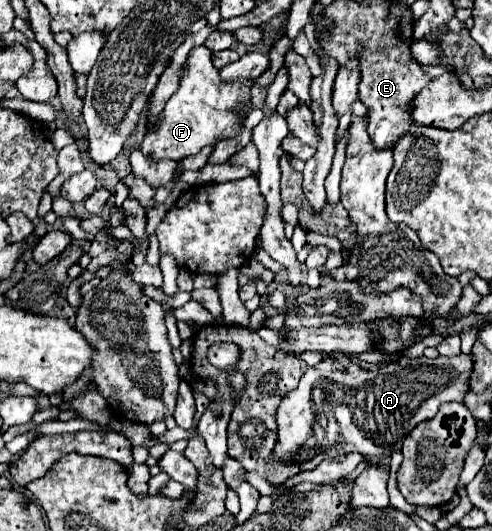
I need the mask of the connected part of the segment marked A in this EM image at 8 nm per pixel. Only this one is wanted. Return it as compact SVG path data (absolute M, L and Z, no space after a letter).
M471 354L453 358L407 358L377 368L373 372L361 370L355 360L339 358L325 360L309 368L299 386L289 392L275 414L277 442L273 456L267 460L269 470L265 480L271 486L281 486L293 472L273 472L275 464L295 464L299 472L313 470L321 460L335 458L349 452L359 452L365 458L383 458L397 452L405 436L421 422L431 420L441 404L463 402L469 390L473 370Z

